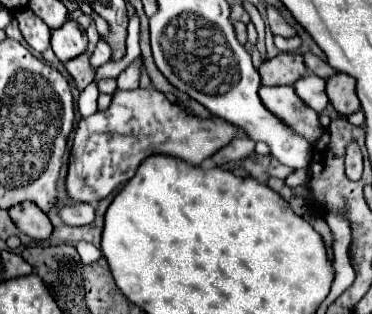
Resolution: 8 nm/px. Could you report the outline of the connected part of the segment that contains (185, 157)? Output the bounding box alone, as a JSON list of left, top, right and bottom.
[67,89,241,201]

